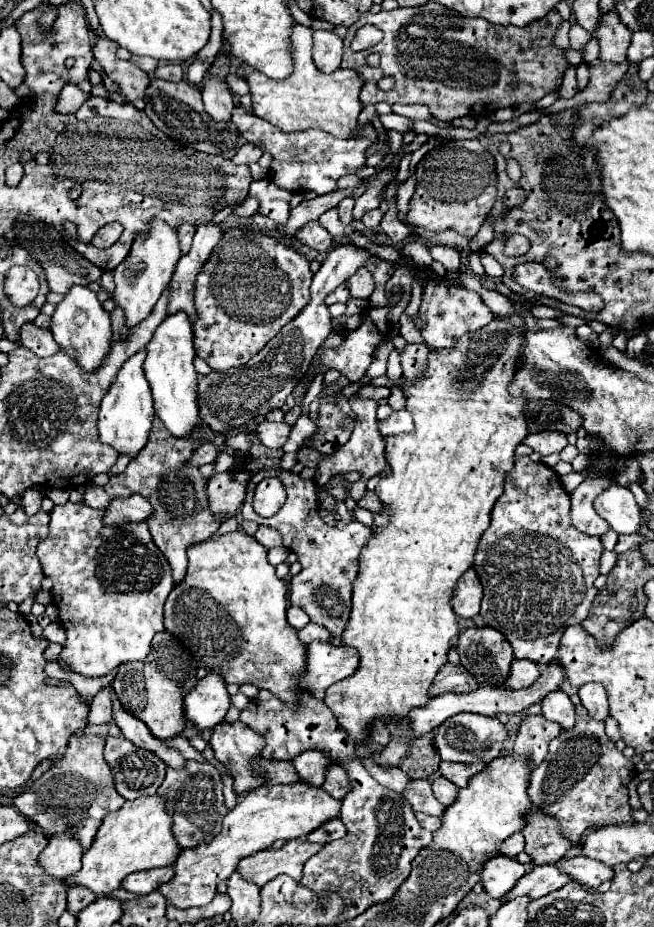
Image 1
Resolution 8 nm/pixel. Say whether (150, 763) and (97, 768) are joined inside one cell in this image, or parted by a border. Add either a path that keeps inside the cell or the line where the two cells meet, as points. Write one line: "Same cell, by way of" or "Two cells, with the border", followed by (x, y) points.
Two cells, with the border (101, 735), (106, 739), (104, 758), (110, 767), (115, 789), (126, 800)

